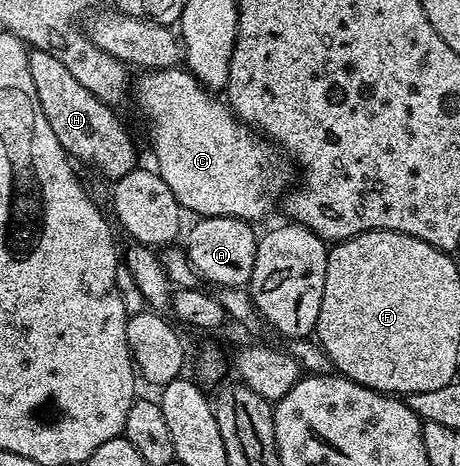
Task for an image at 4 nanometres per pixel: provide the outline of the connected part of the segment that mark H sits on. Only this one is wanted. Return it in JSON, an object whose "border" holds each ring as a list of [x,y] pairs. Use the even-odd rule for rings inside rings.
{"border":[[[33,50],[28,56],[28,64],[42,113],[46,113],[50,129],[54,129],[54,137],[58,137],[60,144],[77,164],[85,163],[101,171],[108,181],[121,179],[126,177],[126,173],[137,170],[136,147],[123,121],[112,112],[115,110],[109,104],[94,97],[86,85],[78,85],[70,69],[50,53]]]}

